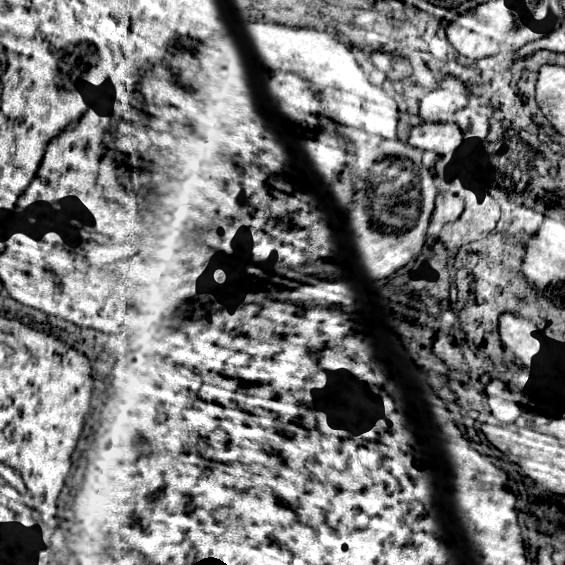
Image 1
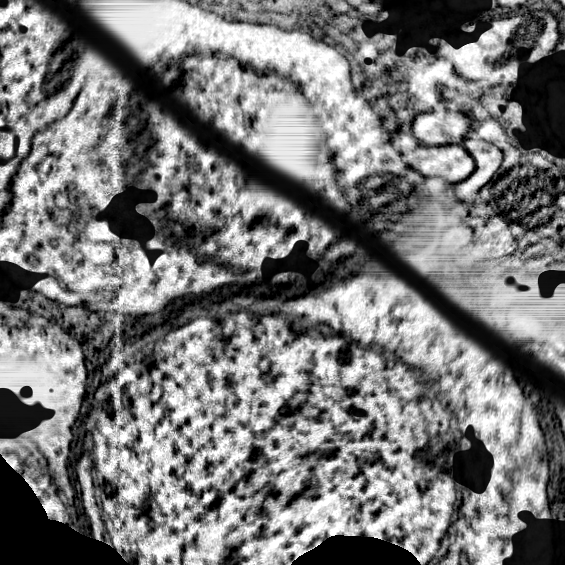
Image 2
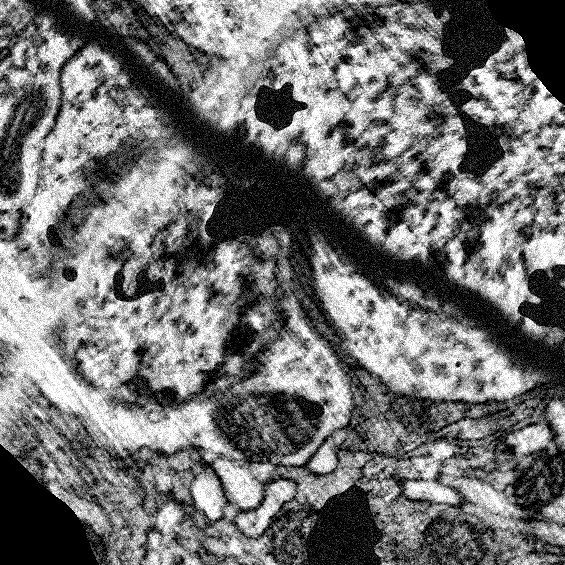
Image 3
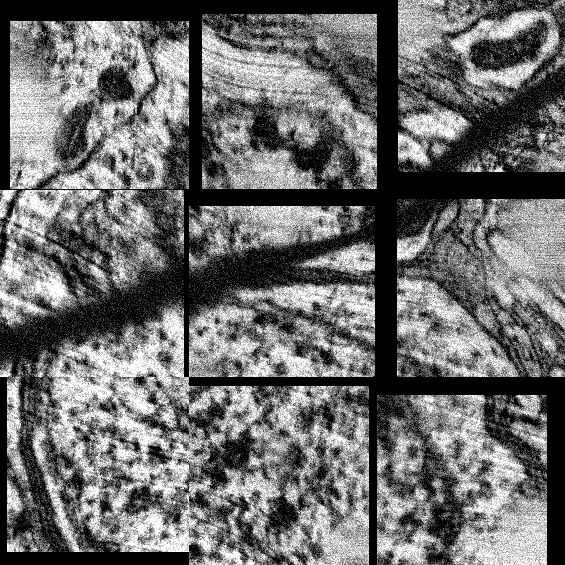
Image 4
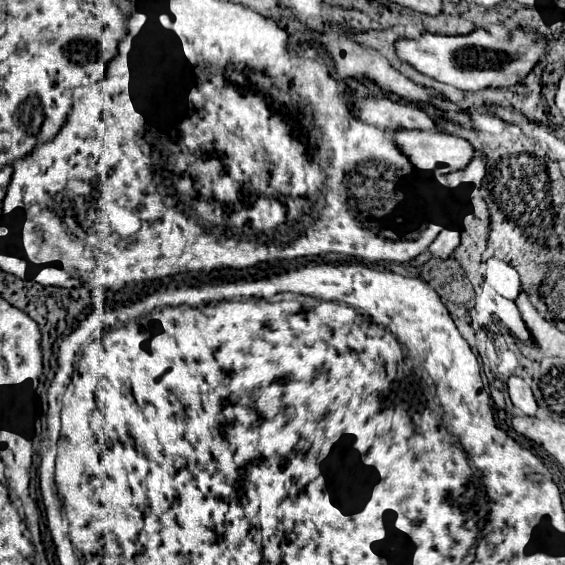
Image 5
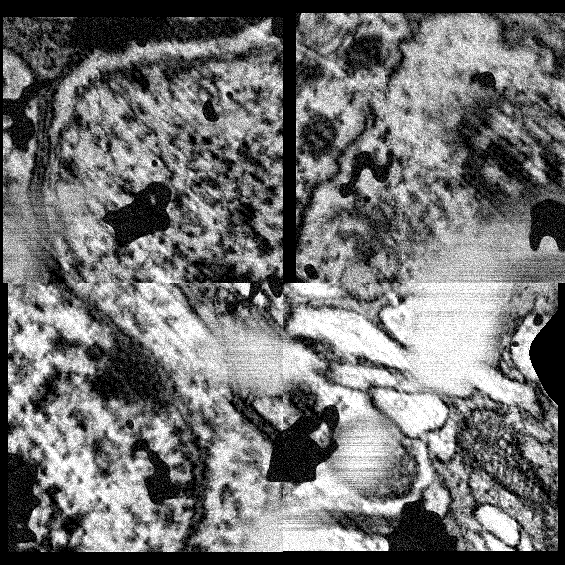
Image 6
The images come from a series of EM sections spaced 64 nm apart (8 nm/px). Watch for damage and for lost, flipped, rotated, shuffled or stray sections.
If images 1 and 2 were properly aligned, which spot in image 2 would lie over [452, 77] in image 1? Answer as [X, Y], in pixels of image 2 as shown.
[458, 97]

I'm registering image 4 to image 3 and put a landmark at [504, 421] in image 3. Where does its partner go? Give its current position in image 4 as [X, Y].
[533, 369]

